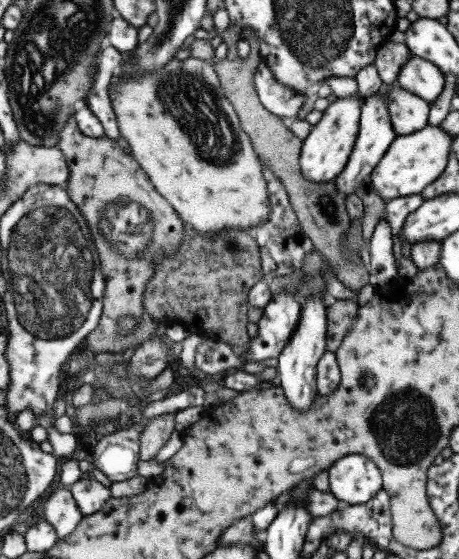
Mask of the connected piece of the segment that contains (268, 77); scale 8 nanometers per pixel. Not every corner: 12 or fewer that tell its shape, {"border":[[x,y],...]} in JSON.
{"border":[[264,62],[254,84],[262,106],[281,118],[305,111],[305,94],[279,83]]}

